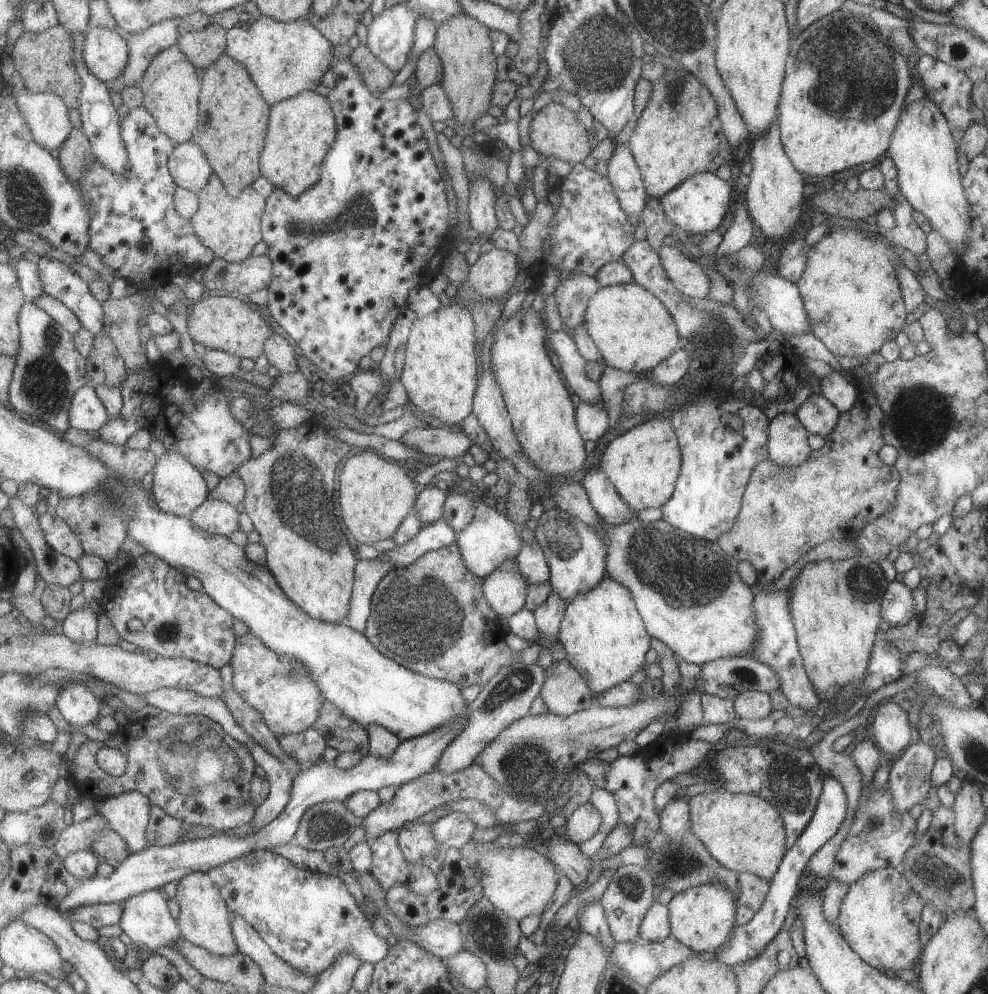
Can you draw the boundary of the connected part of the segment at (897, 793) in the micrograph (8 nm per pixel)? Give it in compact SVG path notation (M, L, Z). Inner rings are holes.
M924 735L894 758L887 785L898 813L909 811L911 806L921 804L921 800L926 798L932 786L930 772L937 759L937 752L938 749L930 737Z

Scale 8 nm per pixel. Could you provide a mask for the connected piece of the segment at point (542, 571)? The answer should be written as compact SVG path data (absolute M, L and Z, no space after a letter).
M537 538L533 544L525 543L516 559L520 564L522 575L529 584L539 584L551 580L552 572L544 548L539 544Z

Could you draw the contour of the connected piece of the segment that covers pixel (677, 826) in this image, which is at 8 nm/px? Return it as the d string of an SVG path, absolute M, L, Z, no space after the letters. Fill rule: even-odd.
M674 797L659 812L660 830L665 836L670 838L668 850L665 853L652 852L647 857L645 868L649 871L655 885L661 883L673 894L687 890L689 887L713 883L723 884L726 888L737 886L736 873L720 865L697 840L689 828L690 812L688 801L685 797Z

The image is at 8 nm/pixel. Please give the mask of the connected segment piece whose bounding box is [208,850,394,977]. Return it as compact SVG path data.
M273 850L249 853L247 856L216 866L208 873L221 889L233 916L243 917L279 958L309 976L318 977L346 952L355 951L363 963L377 964L386 959L393 948L393 940L381 938L373 930L369 916L361 904L357 904L355 896L339 875L299 868L292 860Z

